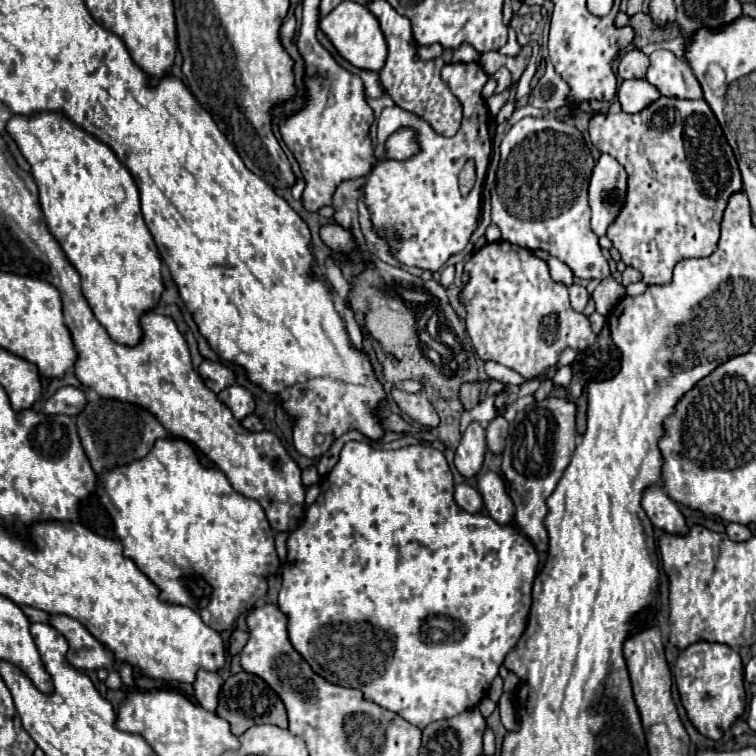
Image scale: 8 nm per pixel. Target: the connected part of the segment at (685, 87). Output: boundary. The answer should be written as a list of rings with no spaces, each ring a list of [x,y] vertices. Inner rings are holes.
[[[656,50],[650,54],[650,68],[646,80],[656,86],[662,96],[684,100],[702,98],[702,88],[690,66],[668,50]]]

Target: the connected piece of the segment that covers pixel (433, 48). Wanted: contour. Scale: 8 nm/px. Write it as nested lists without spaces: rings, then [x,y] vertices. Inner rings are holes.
[[[435,43],[428,47],[418,47],[417,55],[422,60],[432,60],[441,56],[443,51],[444,48],[440,44]]]

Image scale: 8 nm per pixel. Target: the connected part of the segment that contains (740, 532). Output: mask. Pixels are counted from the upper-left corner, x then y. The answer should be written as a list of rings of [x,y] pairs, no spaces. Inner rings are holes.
[[[730,522],[726,526],[726,534],[730,536],[730,540],[736,540],[736,542],[744,542],[744,540],[748,540],[752,536],[752,532],[748,530],[748,526],[736,524],[736,522]]]

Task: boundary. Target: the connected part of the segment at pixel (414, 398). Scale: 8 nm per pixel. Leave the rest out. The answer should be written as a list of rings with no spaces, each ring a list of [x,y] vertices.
[[[394,386],[392,396],[394,396],[396,404],[400,406],[400,410],[406,412],[412,420],[416,420],[416,422],[420,422],[424,426],[430,426],[430,428],[438,426],[438,414],[436,414],[434,406],[420,392],[418,394],[408,394],[408,392]]]

